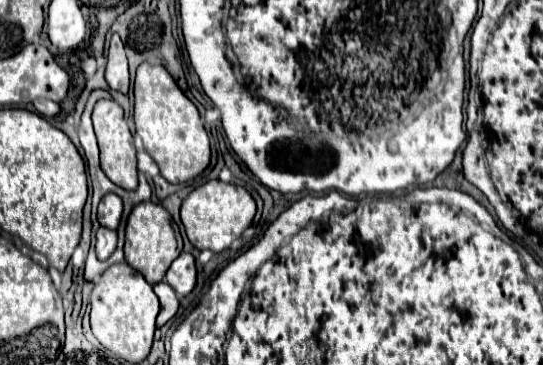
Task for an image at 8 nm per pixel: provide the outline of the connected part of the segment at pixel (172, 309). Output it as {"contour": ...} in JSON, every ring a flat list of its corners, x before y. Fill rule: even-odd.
{"contour":[[166,281,156,283,154,285,154,293,160,299,160,313,158,313,156,325,162,327,168,319,172,319,176,315,176,311,178,311,178,297,176,297,174,289]]}

